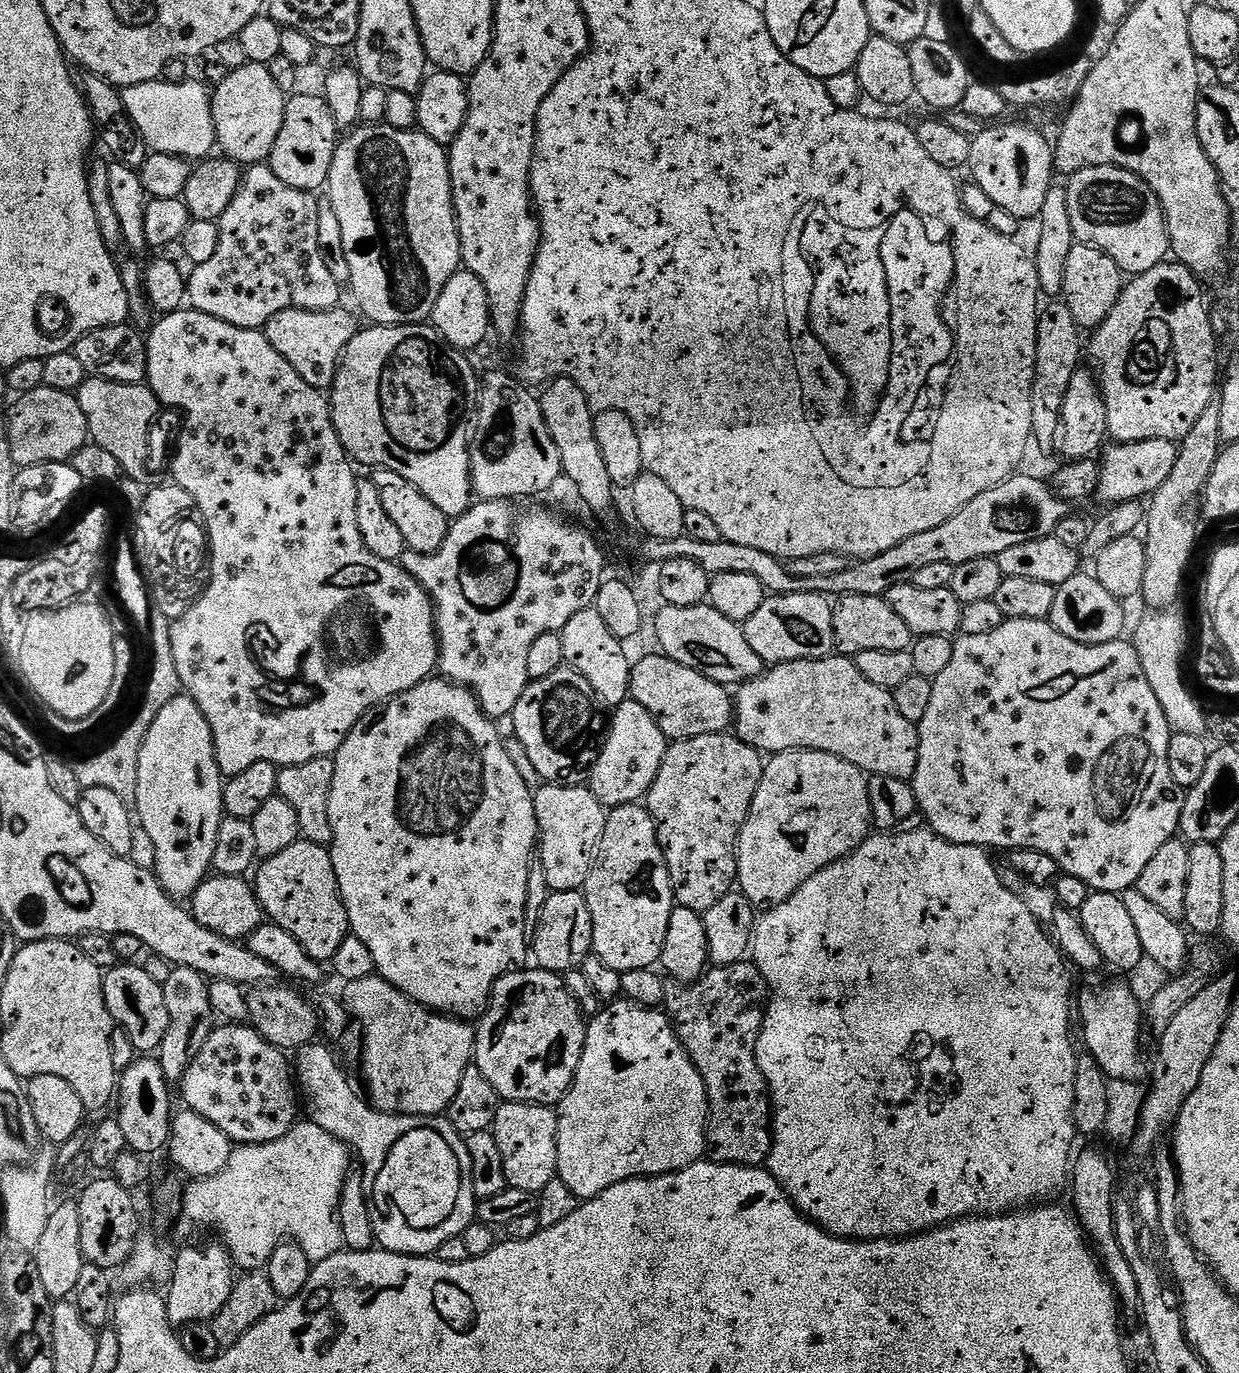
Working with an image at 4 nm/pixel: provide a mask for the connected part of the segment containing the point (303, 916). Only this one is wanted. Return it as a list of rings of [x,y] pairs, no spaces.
[[[306,839],[294,842],[282,854],[263,861],[255,869],[256,897],[265,917],[293,935],[313,960],[331,962],[348,935],[348,915],[334,874],[331,851]]]

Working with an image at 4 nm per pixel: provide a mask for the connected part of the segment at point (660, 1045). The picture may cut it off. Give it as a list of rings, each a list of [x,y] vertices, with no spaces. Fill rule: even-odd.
[[[617,998],[597,1014],[593,1020],[589,1019],[584,1034],[584,1049],[582,1058],[578,1062],[576,1076],[558,1105],[558,1166],[556,1174],[559,1180],[566,1182],[570,1190],[579,1200],[593,1200],[598,1194],[610,1190],[623,1180],[638,1180],[642,1176],[661,1176],[667,1172],[677,1172],[683,1168],[689,1168],[705,1155],[704,1132],[708,1128],[708,1095],[706,1086],[702,1082],[702,1074],[694,1066],[690,1054],[682,1046],[682,1042],[676,1037],[676,1030],[672,1021],[668,1019],[663,1011],[654,1008],[643,1008],[641,1004],[633,1004],[632,1001]]]

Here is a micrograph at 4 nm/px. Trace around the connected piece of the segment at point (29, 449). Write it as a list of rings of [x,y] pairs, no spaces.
[[[43,387],[19,397],[15,402],[17,404],[6,413],[6,419],[8,421],[10,454],[17,469],[34,466],[42,462],[71,461],[72,455],[78,450],[82,450],[84,444],[89,443],[90,437],[86,426],[86,414],[82,414],[82,406],[76,401],[73,393]]]

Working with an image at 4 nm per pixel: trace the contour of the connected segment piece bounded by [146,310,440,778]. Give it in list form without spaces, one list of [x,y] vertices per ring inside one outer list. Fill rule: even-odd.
[[[179,310],[168,315],[161,315],[151,325],[150,331],[146,336],[146,343],[148,345],[148,379],[146,381],[148,387],[152,389],[153,394],[156,395],[157,400],[160,401],[165,409],[181,408],[184,411],[184,429],[180,432],[180,445],[177,446],[176,457],[172,460],[172,472],[176,475],[173,476],[174,483],[182,490],[186,490],[186,494],[190,494],[195,511],[204,525],[206,552],[212,555],[212,565],[208,568],[208,585],[205,586],[204,593],[180,617],[175,617],[171,621],[172,628],[169,636],[170,650],[174,650],[174,666],[178,666],[178,678],[180,679],[181,689],[196,703],[198,710],[202,710],[206,722],[210,724],[210,734],[212,735],[216,761],[220,767],[220,775],[225,778],[237,776],[242,774],[242,770],[254,766],[254,762],[270,762],[277,766],[294,768],[301,764],[311,764],[314,758],[335,757],[336,751],[342,746],[342,742],[346,742],[348,731],[367,712],[379,708],[381,704],[394,699],[398,694],[418,686],[437,671],[440,658],[440,641],[436,639],[436,613],[432,606],[432,599],[428,597],[428,592],[425,591],[423,586],[399,563],[383,560],[382,558],[374,558],[374,554],[370,554],[370,550],[366,550],[366,542],[362,542],[362,534],[358,534],[358,514],[356,513],[356,503],[358,502],[356,481],[358,473],[355,472],[357,469],[354,467],[348,451],[344,449],[336,433],[336,427],[332,421],[332,406],[329,397],[321,389],[311,388],[309,384],[302,382],[302,378],[298,378],[298,370],[294,370],[294,366],[290,366],[290,362],[286,362],[286,358],[282,358],[282,354],[278,354],[278,350],[274,350],[270,346],[270,342],[264,337],[263,331],[254,328],[230,326],[230,322],[222,322],[218,318],[210,318],[210,314],[202,314],[195,310]]]

